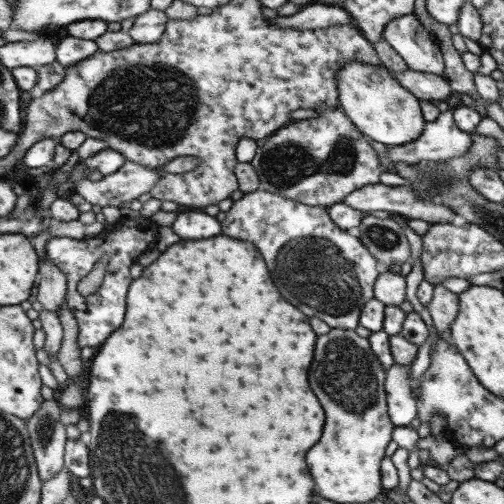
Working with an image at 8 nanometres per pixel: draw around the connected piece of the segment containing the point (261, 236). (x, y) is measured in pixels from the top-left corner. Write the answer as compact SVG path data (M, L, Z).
M258 189L244 193L240 200L233 201L222 222L222 234L252 242L262 252L280 294L306 316L316 316L331 328L358 328L362 307L375 297L374 285L379 275L376 271L376 258L358 238L336 226L327 207L308 206Z

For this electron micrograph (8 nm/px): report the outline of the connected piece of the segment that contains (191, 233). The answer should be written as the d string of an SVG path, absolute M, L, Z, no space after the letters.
M180 209L171 228L180 238L186 240L202 240L220 234L220 222L198 209Z

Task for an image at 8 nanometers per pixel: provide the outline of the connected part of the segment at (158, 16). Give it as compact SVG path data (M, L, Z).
M151 8L136 17L136 21L127 33L136 43L152 44L160 40L168 21L165 11Z

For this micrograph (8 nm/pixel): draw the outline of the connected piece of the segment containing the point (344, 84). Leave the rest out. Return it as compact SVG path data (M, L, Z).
M352 61L343 66L337 78L337 91L340 109L356 125L357 130L373 141L387 146L398 147L414 142L422 136L426 122L420 107L419 98L393 77L389 69Z

